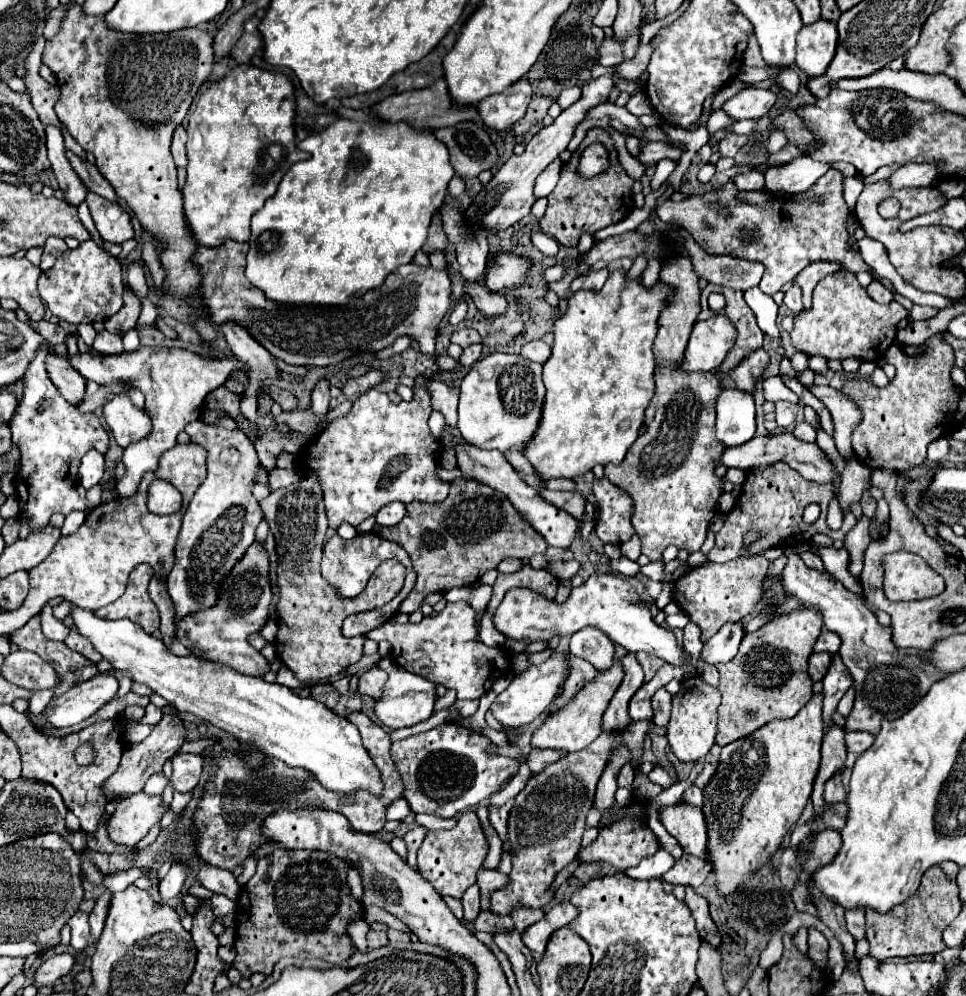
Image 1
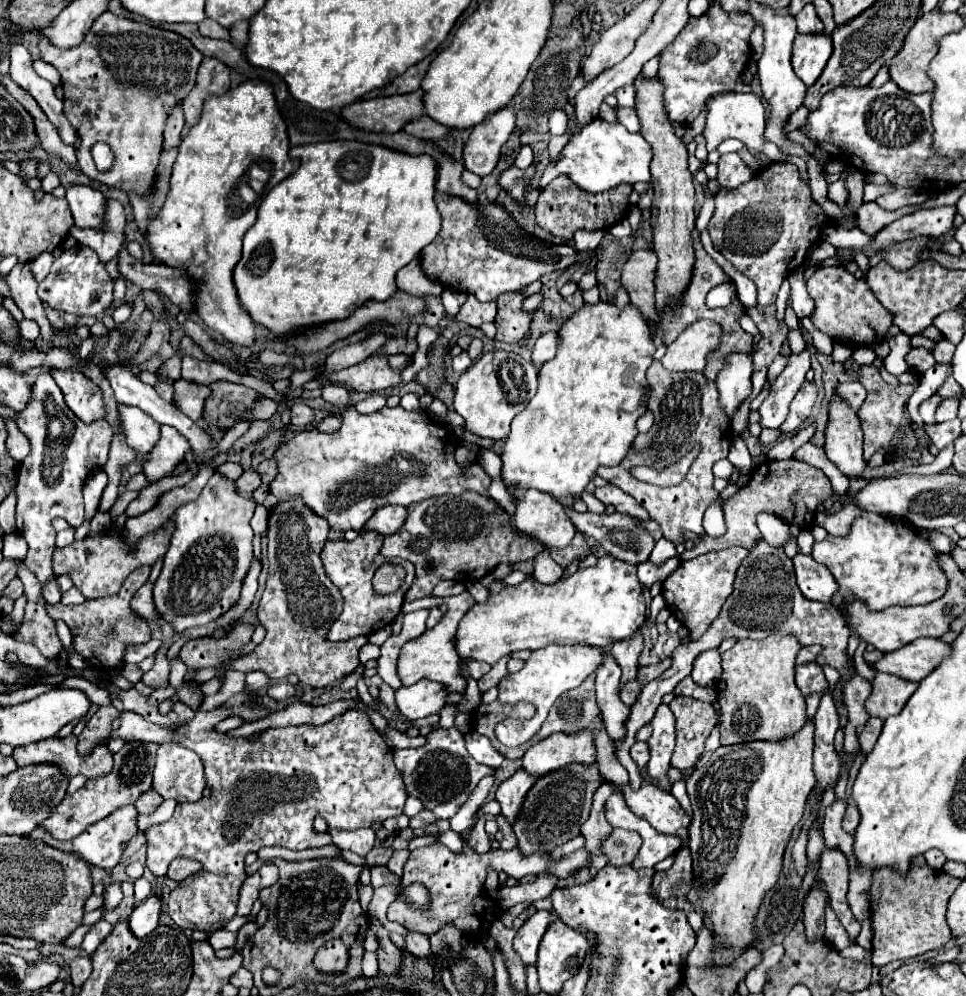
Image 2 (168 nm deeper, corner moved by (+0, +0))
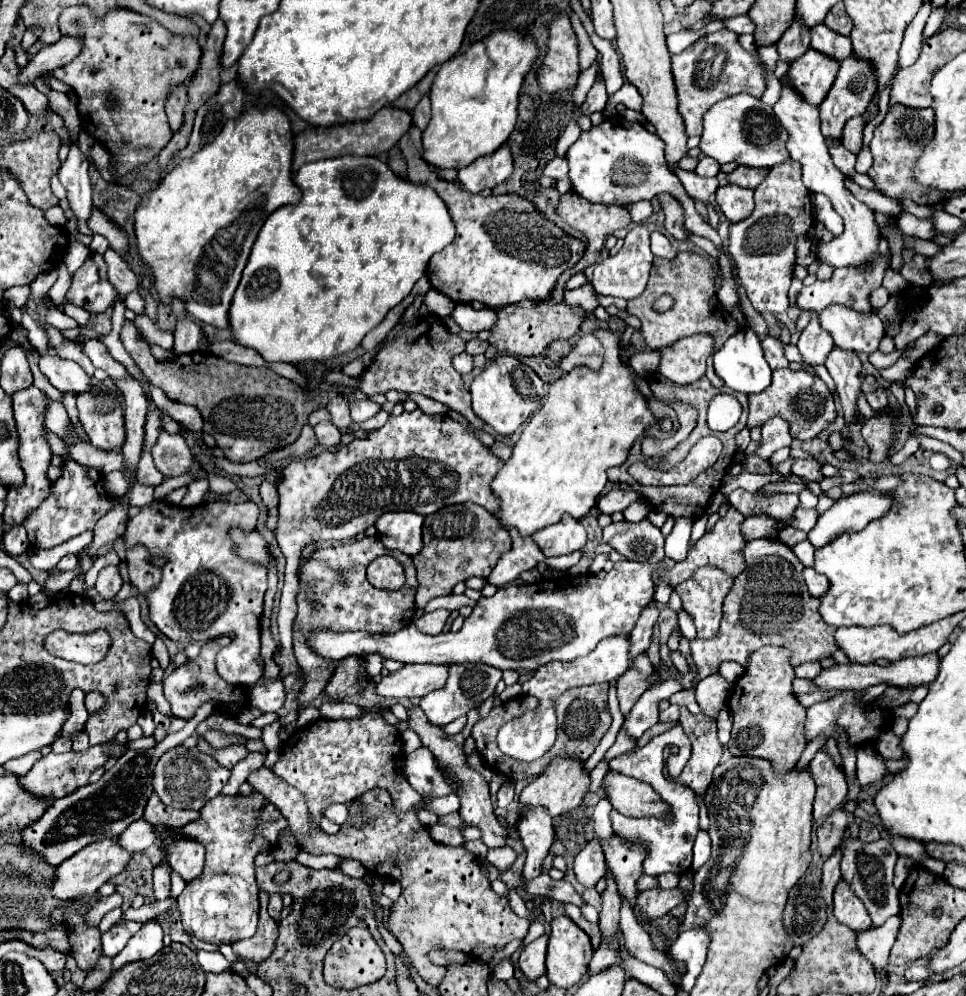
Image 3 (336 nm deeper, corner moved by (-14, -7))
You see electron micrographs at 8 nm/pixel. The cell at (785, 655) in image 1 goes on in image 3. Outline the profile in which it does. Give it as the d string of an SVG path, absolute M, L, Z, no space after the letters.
M762 646L748 658L744 676L736 680L730 696L730 710L734 716L732 740L728 748L734 756L760 756L772 760L776 772L792 770L808 740L806 740L806 708L796 700L792 682L796 678L790 664L792 652L780 646Z

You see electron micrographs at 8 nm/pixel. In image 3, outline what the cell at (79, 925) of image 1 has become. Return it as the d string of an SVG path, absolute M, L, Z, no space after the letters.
M126 922L126 924L116 924L108 932L102 934L102 954L108 958L114 958L116 954L122 952L122 948L128 944L128 940L140 930L140 922Z

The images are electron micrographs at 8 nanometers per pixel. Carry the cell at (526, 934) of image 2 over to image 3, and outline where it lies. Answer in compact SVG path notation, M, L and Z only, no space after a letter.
M542 934L538 940L528 944L520 952L520 970L528 976L528 980L536 980L538 976L546 974L546 948L548 948L548 934Z

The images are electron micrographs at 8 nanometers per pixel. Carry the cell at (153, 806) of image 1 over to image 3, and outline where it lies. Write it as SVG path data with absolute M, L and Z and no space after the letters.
M114 838L100 840L96 844L88 844L88 848L82 848L80 852L76 852L72 858L64 860L64 864L60 864L56 868L54 896L60 900L76 900L76 898L92 896L102 884L106 884L110 878L118 876L128 866L132 856L134 854L124 850L120 840L114 840Z

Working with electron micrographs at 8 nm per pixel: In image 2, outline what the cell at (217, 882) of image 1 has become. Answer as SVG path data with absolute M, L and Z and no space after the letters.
M178 857L178 859L174 859L174 861L170 863L166 877L174 879L174 881L184 881L184 879L190 877L192 873L198 873L200 869L202 869L202 865L200 865L198 861L186 859L186 857Z

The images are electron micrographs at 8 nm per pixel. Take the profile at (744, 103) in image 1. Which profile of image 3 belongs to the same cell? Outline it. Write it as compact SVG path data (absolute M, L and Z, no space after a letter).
M736 94L728 100L722 100L720 104L714 104L712 110L708 110L708 116L704 116L700 150L720 164L738 162L754 168L772 168L790 158L788 150L784 148L786 138L788 134L784 128L780 128L772 106L764 104L760 98Z

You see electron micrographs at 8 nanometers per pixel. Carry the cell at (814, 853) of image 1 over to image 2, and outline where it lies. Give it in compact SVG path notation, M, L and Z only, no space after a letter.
M824 849L818 877L824 881L824 887L828 891L828 905L834 909L840 923L846 927L852 939L860 933L860 923L852 915L846 899L848 891L848 861L846 857L836 849Z

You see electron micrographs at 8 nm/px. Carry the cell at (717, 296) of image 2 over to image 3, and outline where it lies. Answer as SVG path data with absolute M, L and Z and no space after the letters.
M612 116L612 118L606 118L600 126L594 126L590 132L582 132L580 138L568 148L566 160L570 164L572 190L590 202L628 206L628 204L634 204L640 200L652 200L654 196L658 196L662 192L672 194L684 208L686 230L708 238L720 252L720 258L718 258L718 266L722 272L722 286L718 290L720 304L728 312L732 312L732 308L742 310L742 300L740 300L740 292L736 286L734 268L732 268L728 254L722 248L722 240L716 234L716 230L712 230L710 224L704 222L702 216L696 212L692 198L686 194L686 190L680 184L680 180L676 178L676 174L672 174L668 170L668 164L664 158L664 142L656 134L648 132L638 122L632 124L632 122L624 120L622 116Z

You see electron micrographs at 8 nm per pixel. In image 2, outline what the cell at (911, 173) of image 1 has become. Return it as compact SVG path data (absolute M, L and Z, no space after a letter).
M866 183L864 185L864 201L876 201L876 197L880 197L882 193L888 193L888 191L894 191L894 185L890 187L884 187L884 185L874 185L874 183Z

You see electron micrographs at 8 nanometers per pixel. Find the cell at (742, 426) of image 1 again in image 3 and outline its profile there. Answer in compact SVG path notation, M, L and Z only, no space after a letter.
M750 328L738 332L720 350L714 352L714 370L724 380L726 386L730 386L736 392L744 392L744 394L762 392L772 380L772 370L770 370L768 362L764 360L760 338Z

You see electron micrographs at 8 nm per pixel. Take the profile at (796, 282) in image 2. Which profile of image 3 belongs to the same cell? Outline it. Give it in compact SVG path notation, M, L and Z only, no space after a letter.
M830 304L818 312L818 320L842 350L872 354L878 352L884 338L884 324L876 314L860 314L840 304Z

